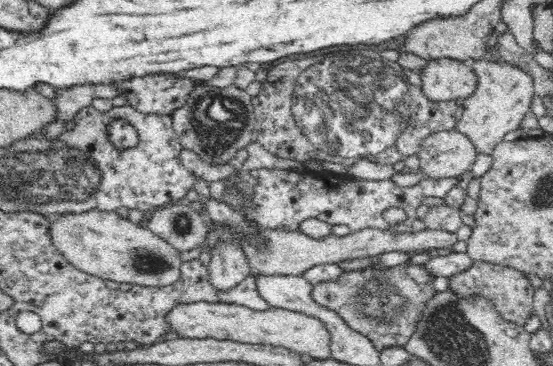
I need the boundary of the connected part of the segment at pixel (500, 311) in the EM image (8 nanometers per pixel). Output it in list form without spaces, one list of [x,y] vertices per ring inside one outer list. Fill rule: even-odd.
[[[474,261],[467,270],[449,276],[447,291],[465,297],[467,301],[478,299],[489,299],[493,303],[493,309],[499,317],[523,327],[527,321],[535,315],[533,310],[533,296],[537,288],[533,287],[531,281],[519,270],[504,266],[494,265],[486,262]]]

